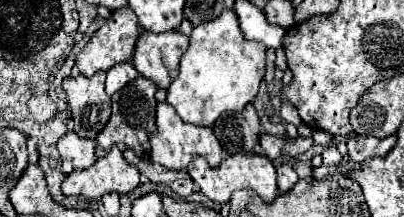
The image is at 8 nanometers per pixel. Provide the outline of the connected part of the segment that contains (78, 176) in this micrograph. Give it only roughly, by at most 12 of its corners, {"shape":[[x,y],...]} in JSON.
{"shape":[[120,148],[62,182],[66,196],[98,200],[140,184]]}

